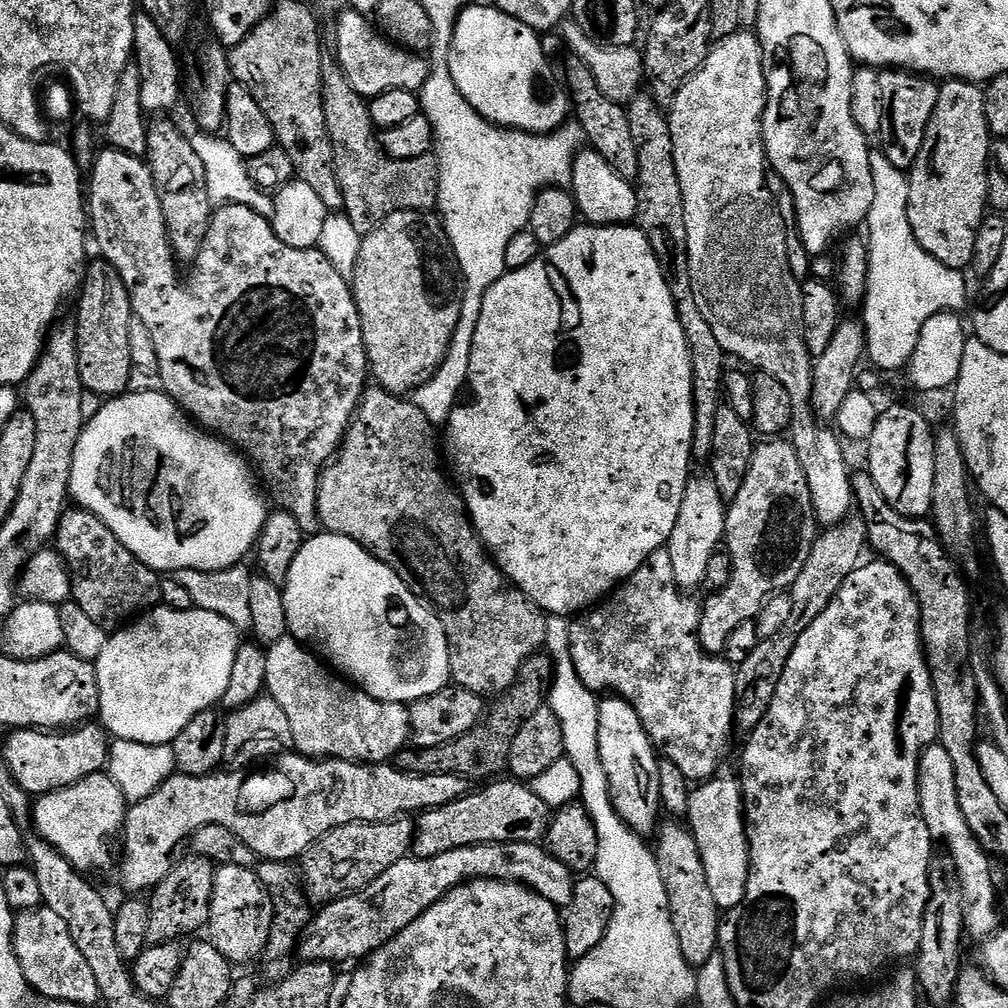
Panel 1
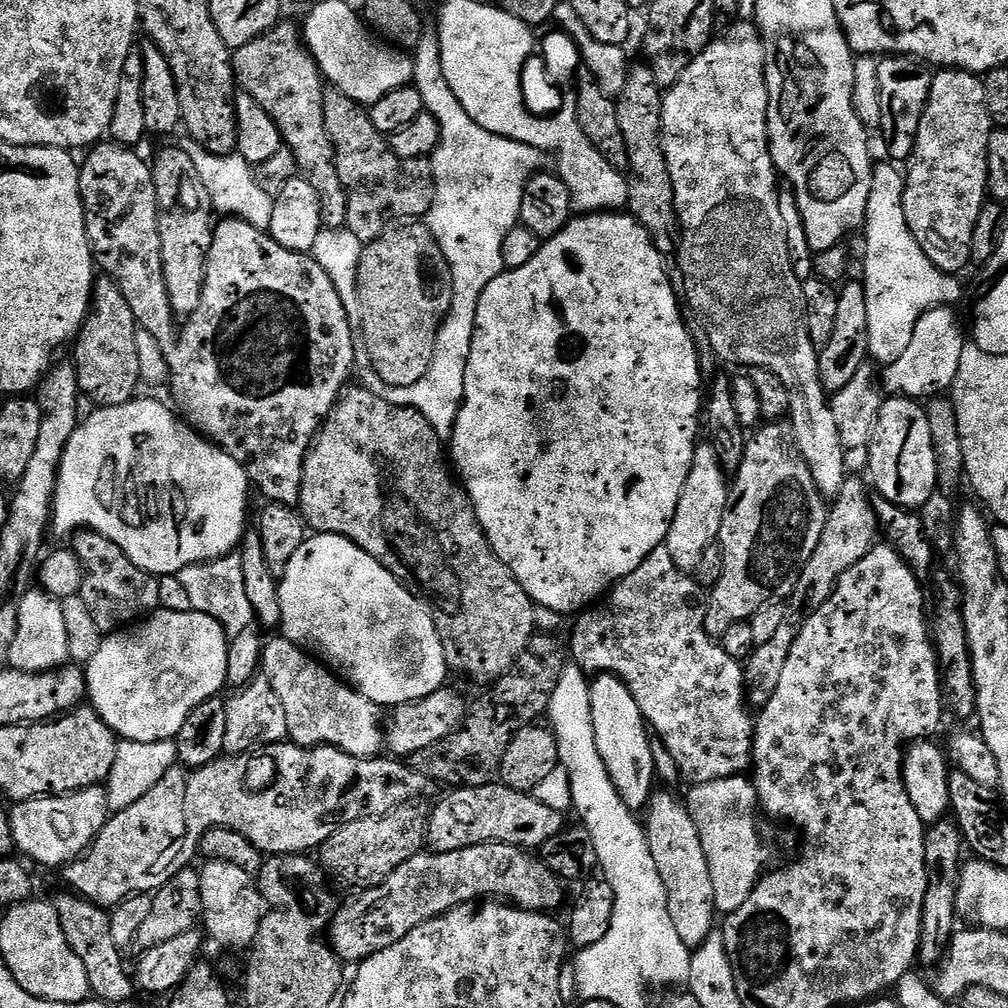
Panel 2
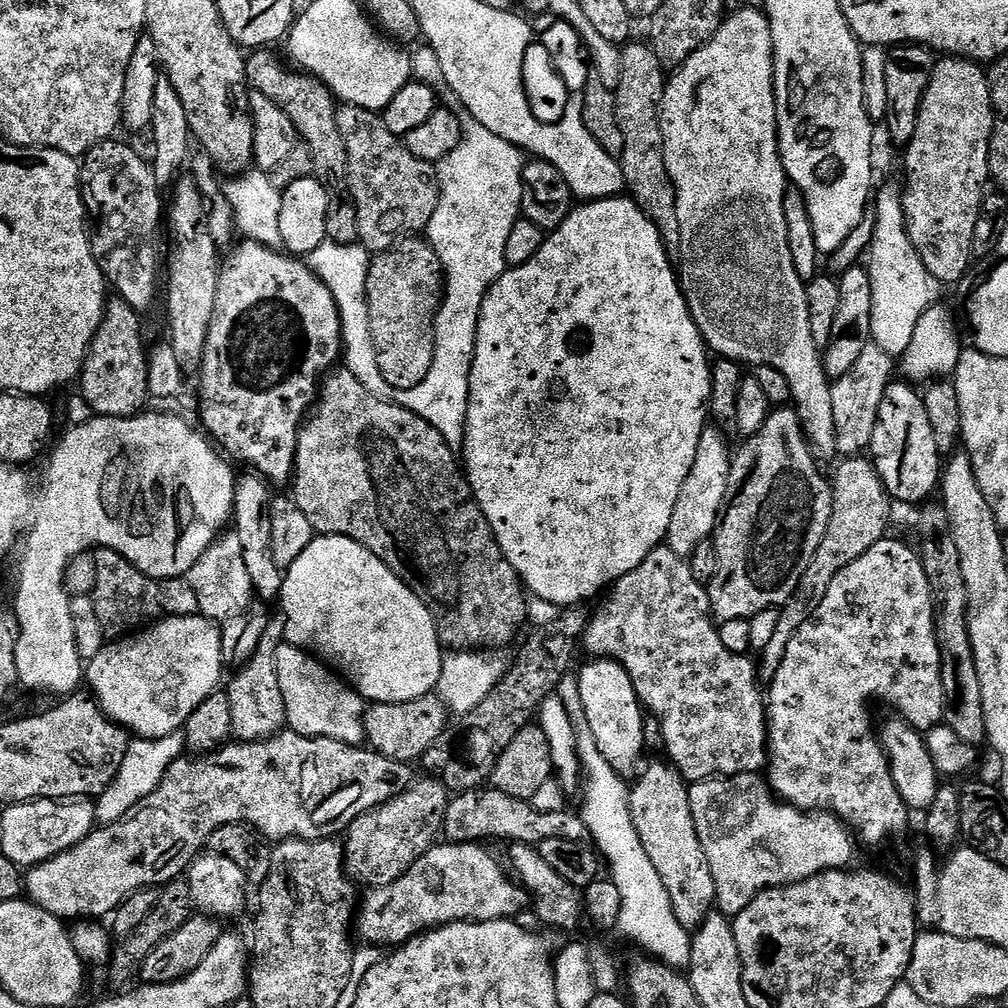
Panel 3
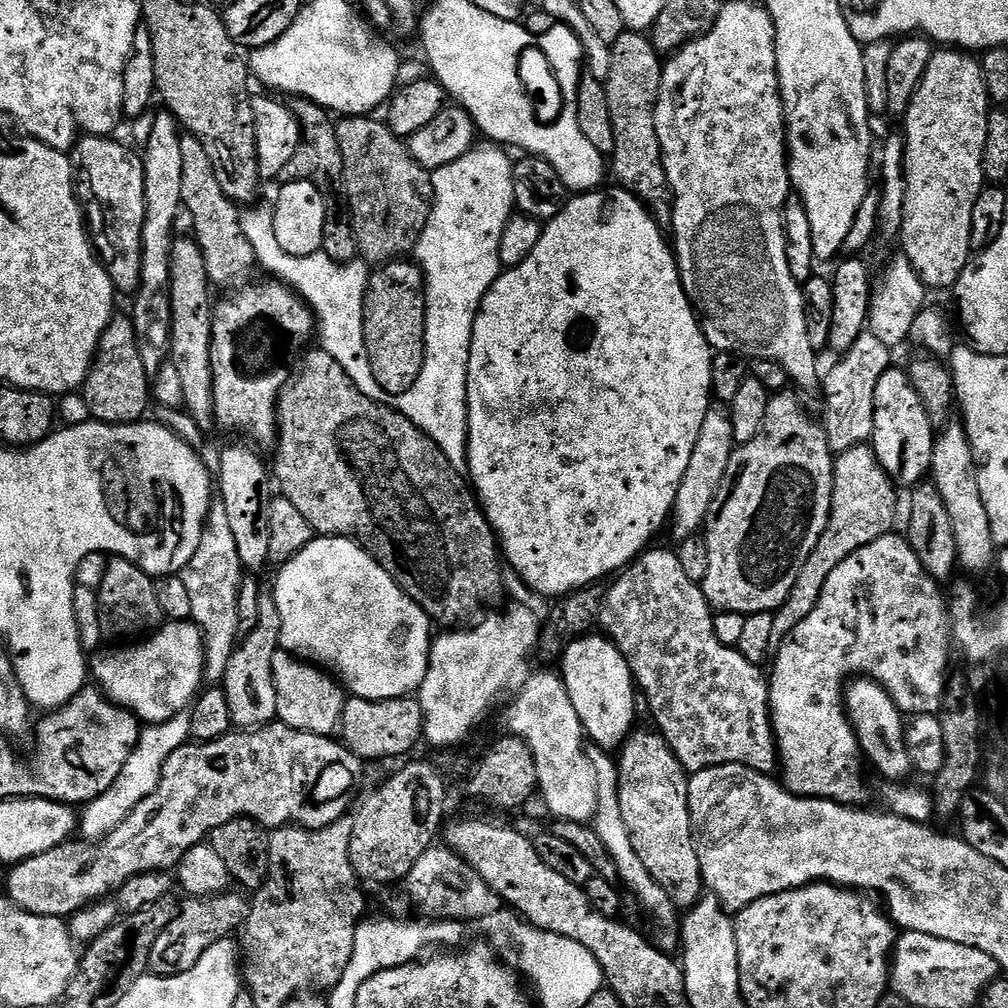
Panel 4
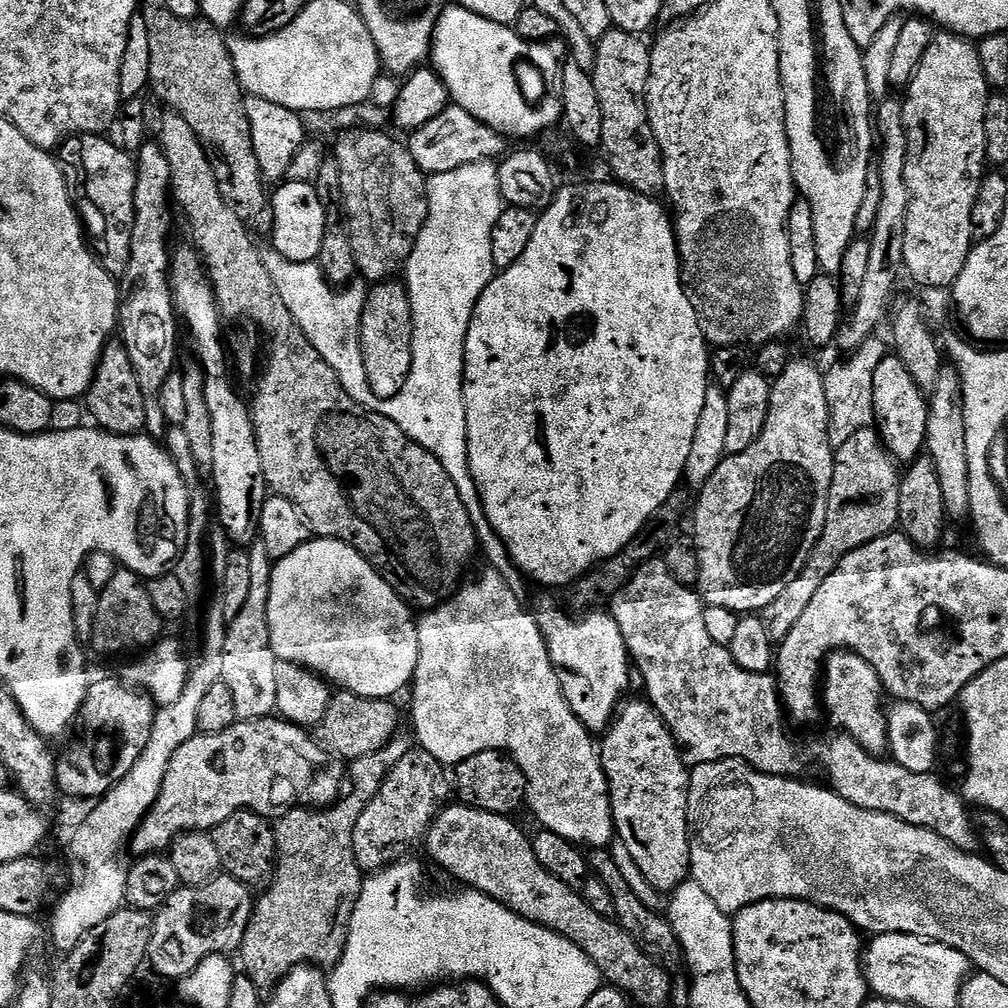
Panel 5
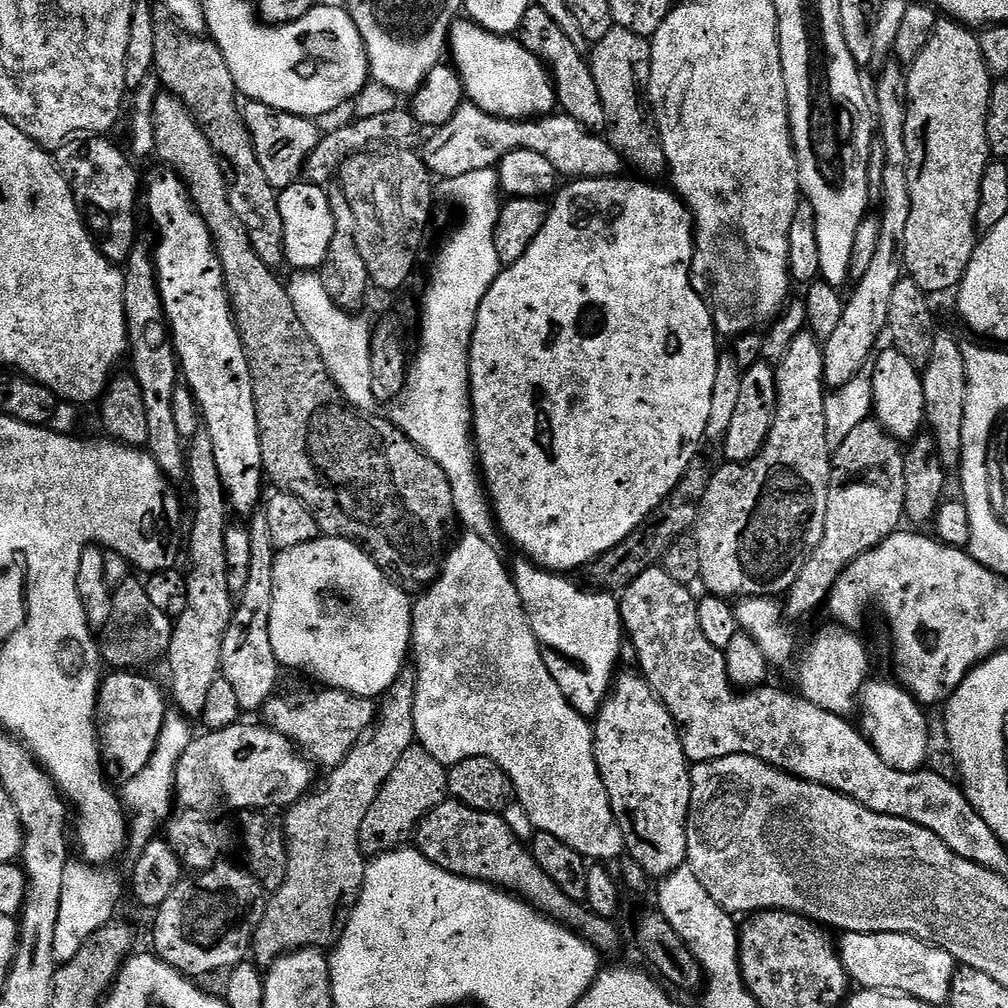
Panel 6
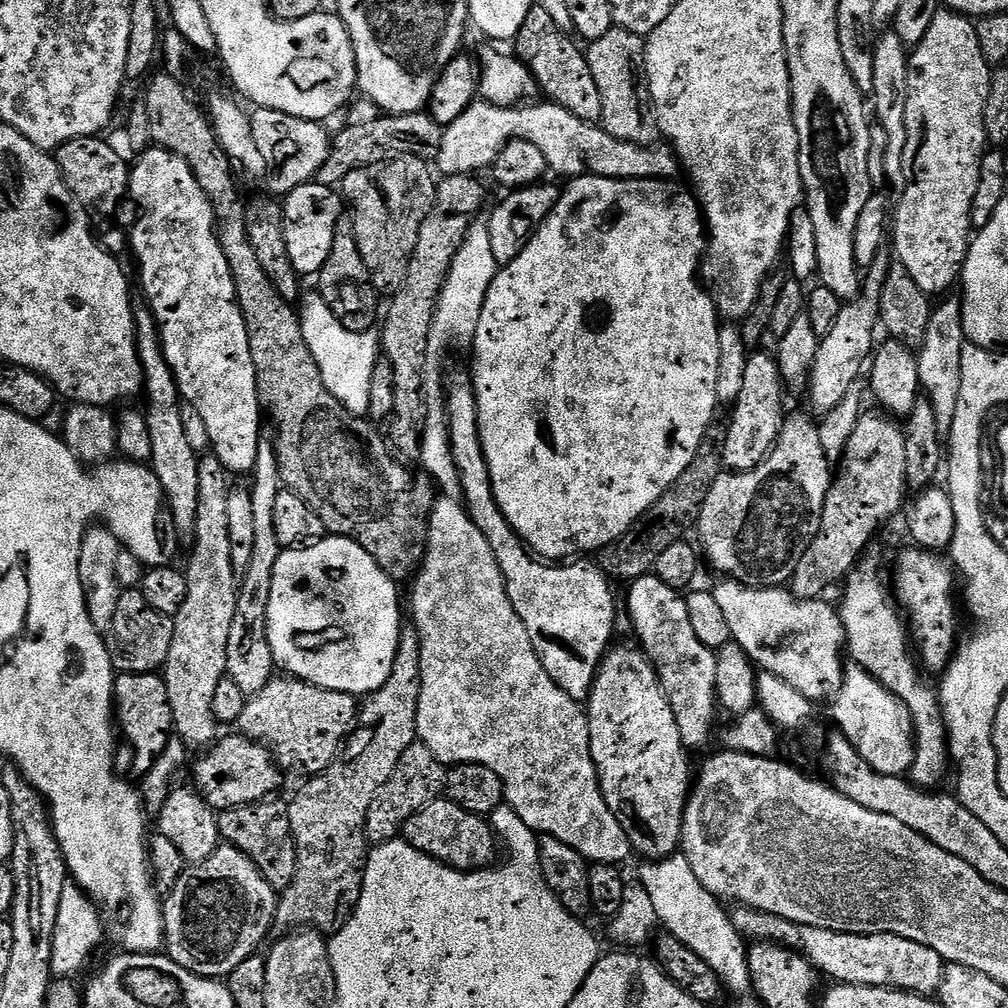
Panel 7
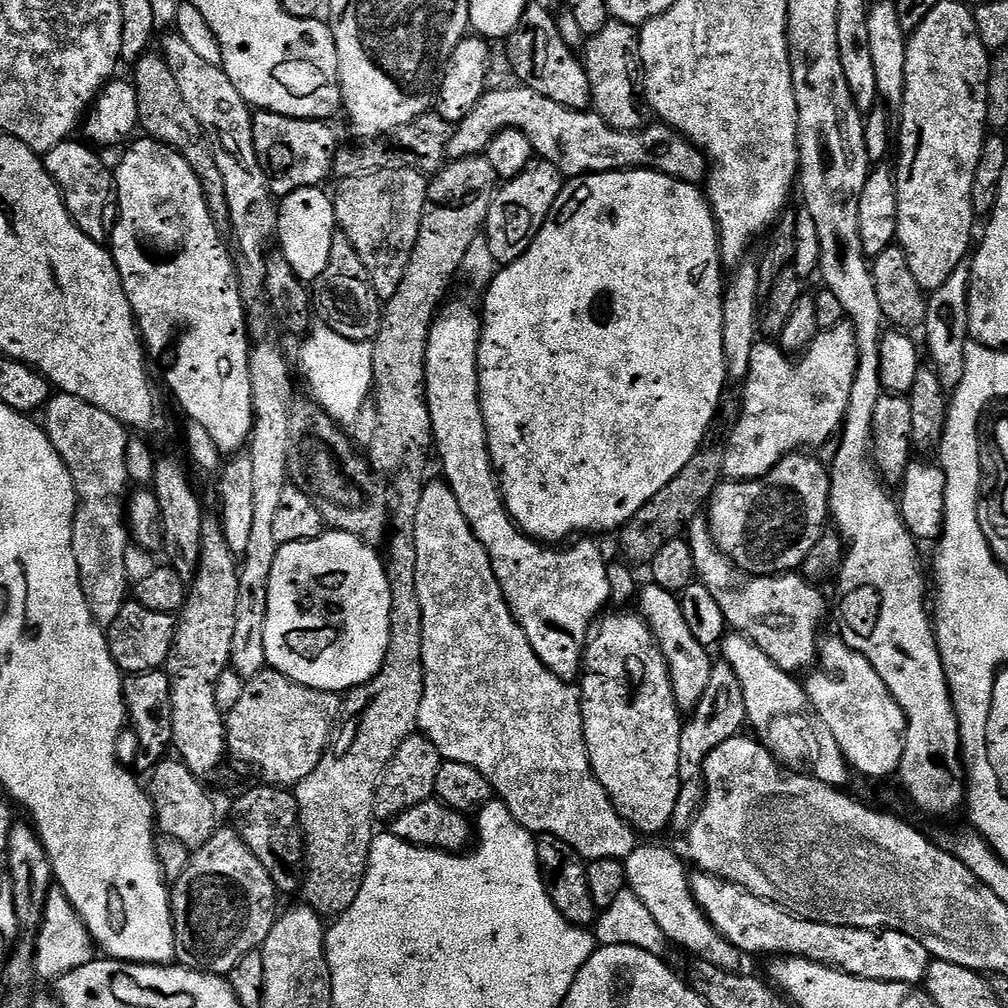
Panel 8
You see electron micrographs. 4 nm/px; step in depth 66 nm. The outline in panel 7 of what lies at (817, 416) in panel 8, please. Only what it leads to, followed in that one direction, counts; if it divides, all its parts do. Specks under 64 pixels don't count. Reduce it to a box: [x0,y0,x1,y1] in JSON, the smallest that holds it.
[724,251,893,472]

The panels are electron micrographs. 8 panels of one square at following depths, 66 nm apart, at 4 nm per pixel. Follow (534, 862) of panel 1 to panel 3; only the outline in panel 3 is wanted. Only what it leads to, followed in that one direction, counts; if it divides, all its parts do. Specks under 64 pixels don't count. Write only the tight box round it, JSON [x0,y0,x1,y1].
[354,842,530,946]

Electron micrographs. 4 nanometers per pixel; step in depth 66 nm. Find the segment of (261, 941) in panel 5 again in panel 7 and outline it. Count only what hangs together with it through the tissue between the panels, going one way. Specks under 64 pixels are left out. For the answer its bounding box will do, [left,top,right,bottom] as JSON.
[274,626,420,934]

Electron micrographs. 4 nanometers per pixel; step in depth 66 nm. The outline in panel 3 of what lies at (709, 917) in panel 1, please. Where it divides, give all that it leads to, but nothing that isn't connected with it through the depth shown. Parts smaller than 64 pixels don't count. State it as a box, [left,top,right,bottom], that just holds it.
[630,767,716,930]

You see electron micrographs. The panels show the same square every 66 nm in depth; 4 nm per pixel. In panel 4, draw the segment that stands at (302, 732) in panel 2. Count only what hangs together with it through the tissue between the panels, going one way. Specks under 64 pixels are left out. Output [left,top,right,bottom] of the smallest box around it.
[272,650,346,736]

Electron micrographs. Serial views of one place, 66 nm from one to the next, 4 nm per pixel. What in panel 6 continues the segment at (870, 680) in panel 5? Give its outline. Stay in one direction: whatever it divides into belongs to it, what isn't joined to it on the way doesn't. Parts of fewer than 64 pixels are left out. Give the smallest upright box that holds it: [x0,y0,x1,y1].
[796,626,870,718]

